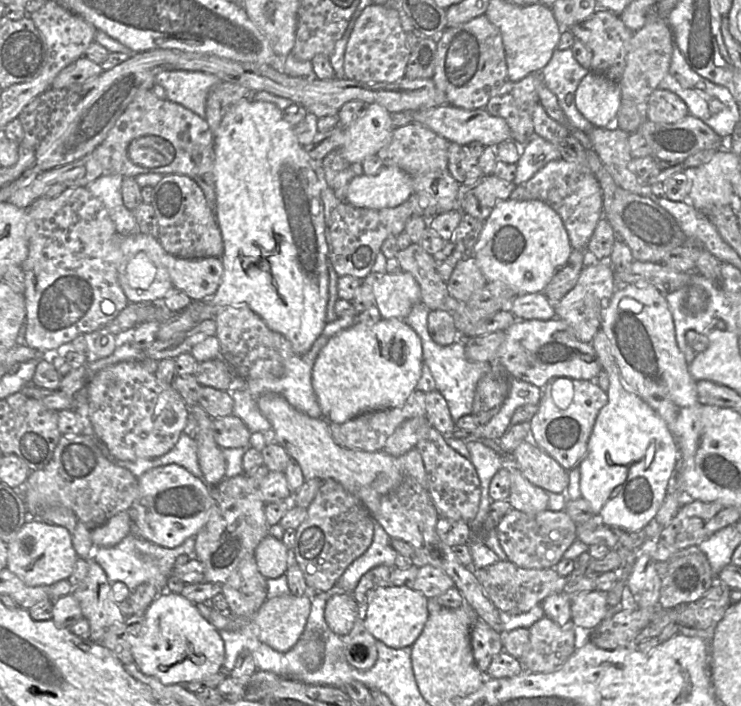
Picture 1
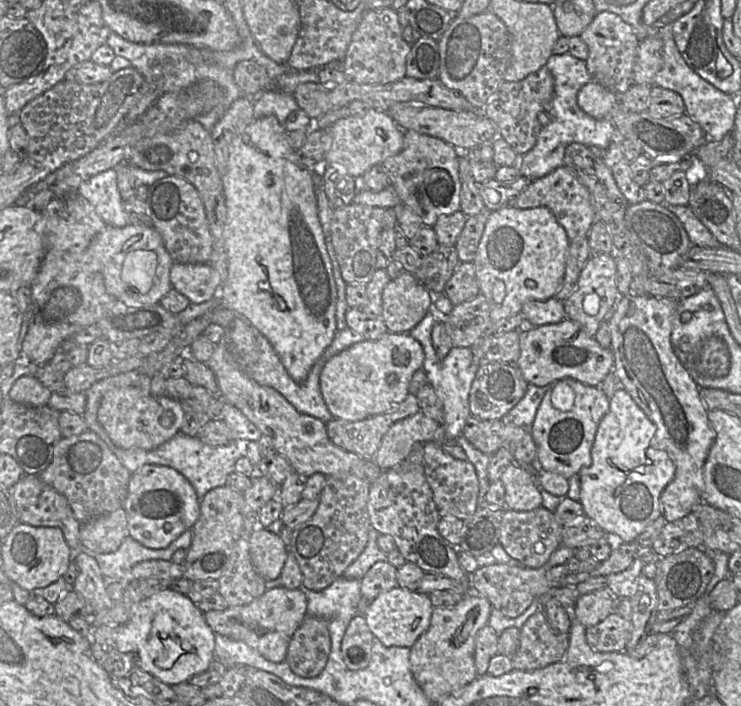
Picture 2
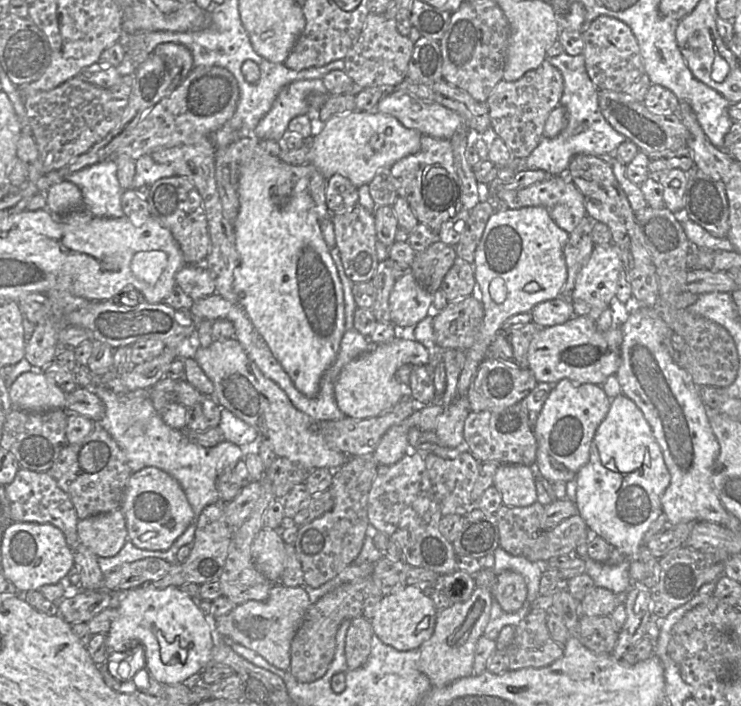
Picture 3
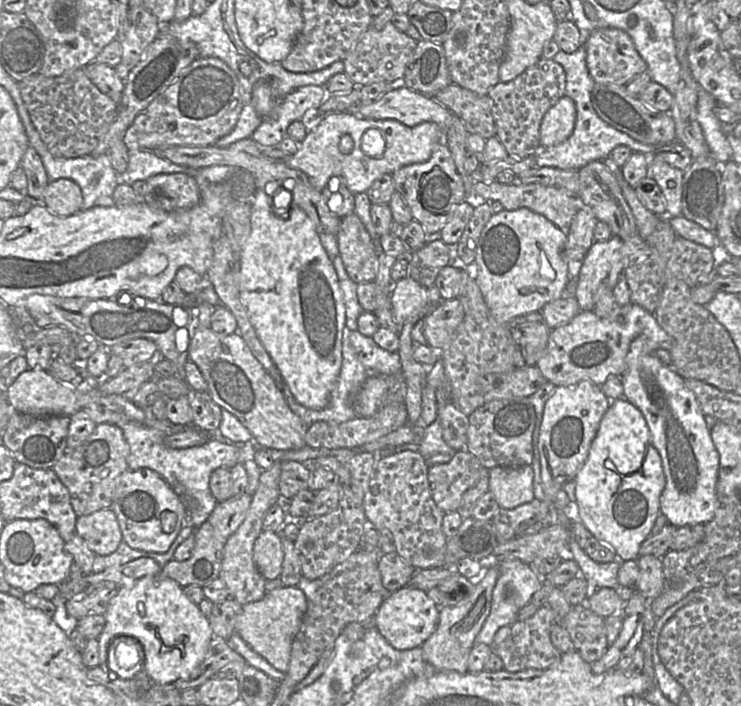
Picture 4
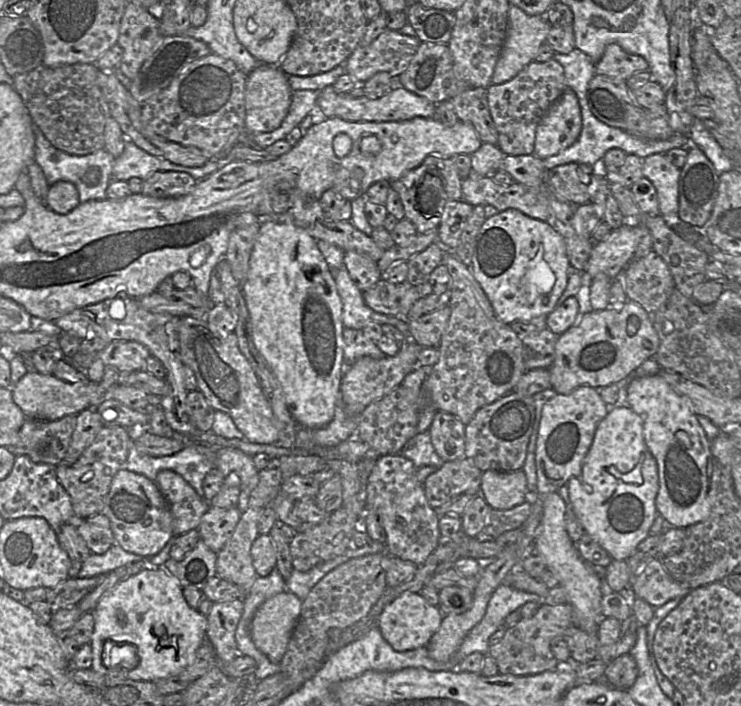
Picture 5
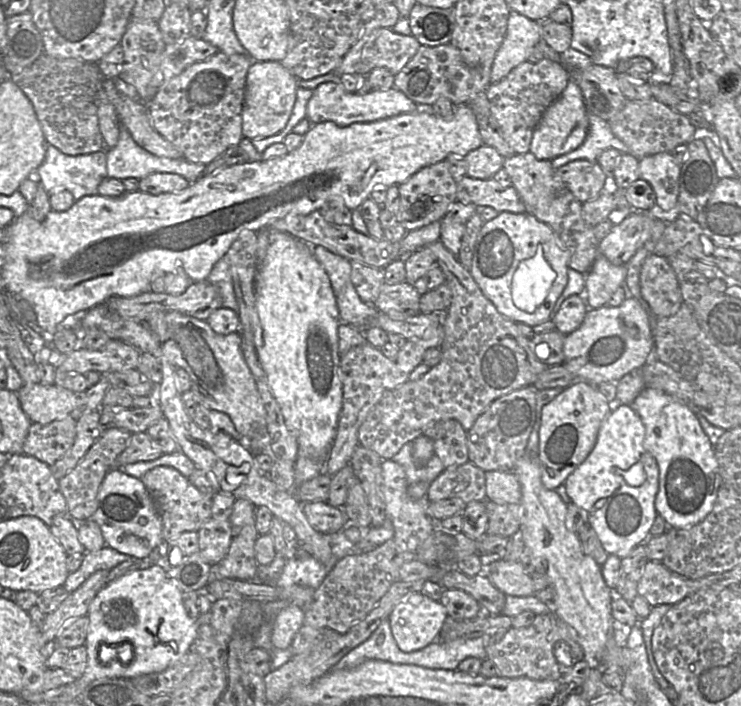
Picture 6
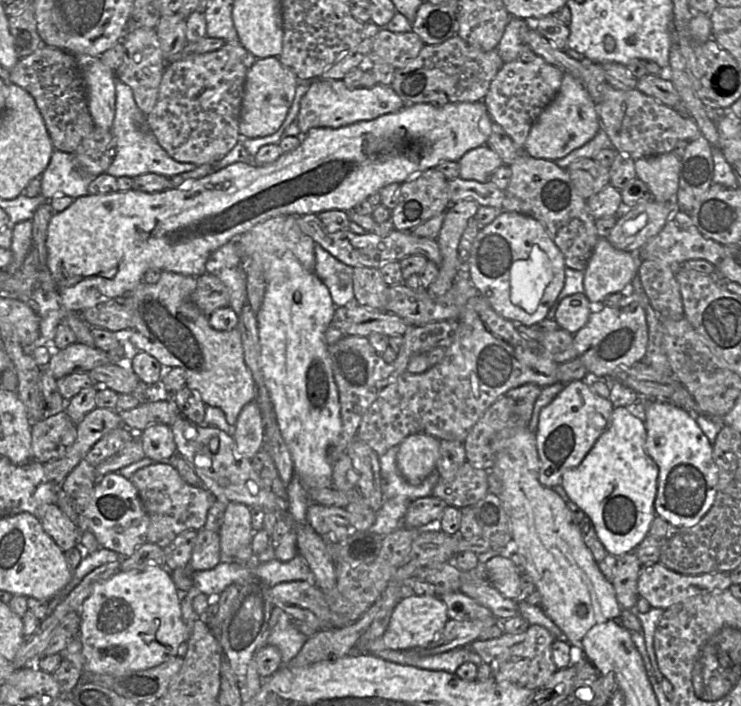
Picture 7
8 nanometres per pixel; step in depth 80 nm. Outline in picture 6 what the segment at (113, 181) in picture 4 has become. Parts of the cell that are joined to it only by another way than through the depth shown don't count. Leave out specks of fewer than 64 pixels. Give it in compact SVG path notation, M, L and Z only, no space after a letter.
M49 143L46 147L45 159L35 172L35 178L42 184L49 196L56 191L68 190L75 201L84 196L97 195L98 186L106 177L107 152L105 150L71 156L62 153Z

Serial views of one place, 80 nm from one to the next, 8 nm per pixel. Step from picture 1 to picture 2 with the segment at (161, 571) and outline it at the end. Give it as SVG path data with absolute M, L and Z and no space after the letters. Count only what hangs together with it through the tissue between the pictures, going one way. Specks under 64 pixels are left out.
M192 529L186 530L165 549L151 549L127 536L118 550L108 554L93 555L104 578L108 582L119 582L126 586L134 580L132 567L147 560L172 561L173 554L179 550L188 550L192 543Z

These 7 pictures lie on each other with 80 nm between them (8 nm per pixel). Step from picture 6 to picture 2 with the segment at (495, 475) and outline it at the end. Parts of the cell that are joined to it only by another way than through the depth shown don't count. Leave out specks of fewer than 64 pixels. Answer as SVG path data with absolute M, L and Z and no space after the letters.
M511 462L500 480L505 488L505 507L513 511L531 511L542 507L542 495L529 466Z

